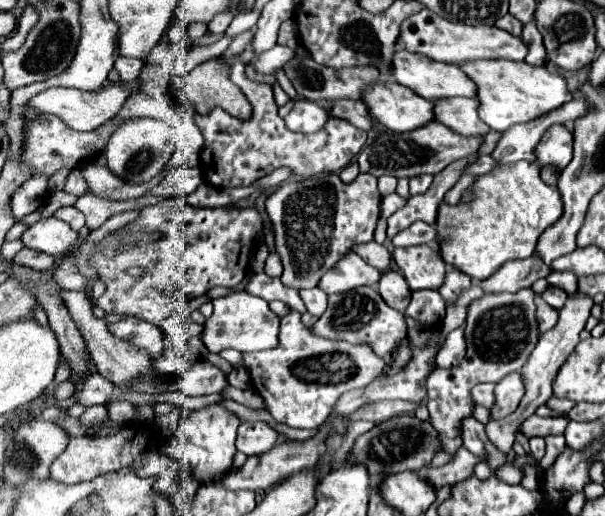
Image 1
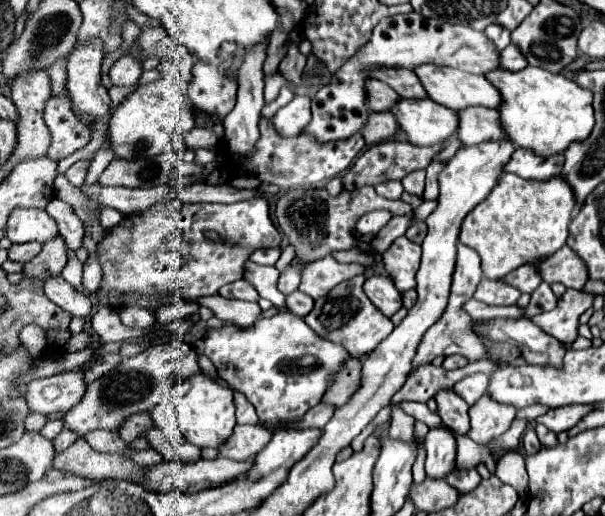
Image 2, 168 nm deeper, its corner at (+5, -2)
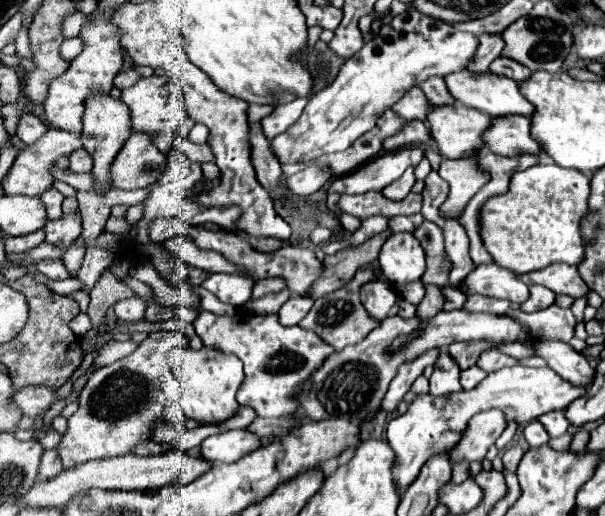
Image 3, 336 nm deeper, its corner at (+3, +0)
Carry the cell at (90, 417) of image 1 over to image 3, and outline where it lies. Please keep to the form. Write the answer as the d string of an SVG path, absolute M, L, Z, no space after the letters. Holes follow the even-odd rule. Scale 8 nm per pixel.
M47 450L41 456L41 466L39 466L37 480L49 480L51 476L57 476L61 470L63 470L63 466L61 466L61 460L59 460L57 450Z

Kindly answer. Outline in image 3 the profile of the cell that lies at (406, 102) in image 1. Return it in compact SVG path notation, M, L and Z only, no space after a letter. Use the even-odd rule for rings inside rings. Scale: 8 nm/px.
M463 104L437 106L427 116L433 132L433 140L445 158L467 156L475 148L483 148L485 128L491 126L493 118L475 108Z

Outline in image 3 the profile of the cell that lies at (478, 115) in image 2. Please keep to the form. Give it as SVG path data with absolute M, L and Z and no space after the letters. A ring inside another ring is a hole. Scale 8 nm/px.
M527 116L493 118L495 124L485 132L485 146L501 156L541 154L541 144L531 136L531 120Z

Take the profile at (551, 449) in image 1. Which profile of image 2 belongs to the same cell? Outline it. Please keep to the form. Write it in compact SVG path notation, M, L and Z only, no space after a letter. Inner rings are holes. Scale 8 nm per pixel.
M537 426L535 432L537 432L537 436L539 436L539 440L541 440L541 444L543 444L545 448L559 444L559 442L557 442L557 436L555 436L551 430L547 430L545 426Z

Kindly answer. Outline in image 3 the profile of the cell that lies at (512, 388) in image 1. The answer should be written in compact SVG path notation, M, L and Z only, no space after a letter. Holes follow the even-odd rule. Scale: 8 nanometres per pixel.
M487 410L479 412L479 416L473 416L461 442L449 454L451 464L459 464L463 460L465 462L483 460L489 446L493 446L495 440L503 434L505 426L507 426L505 416L499 410Z

